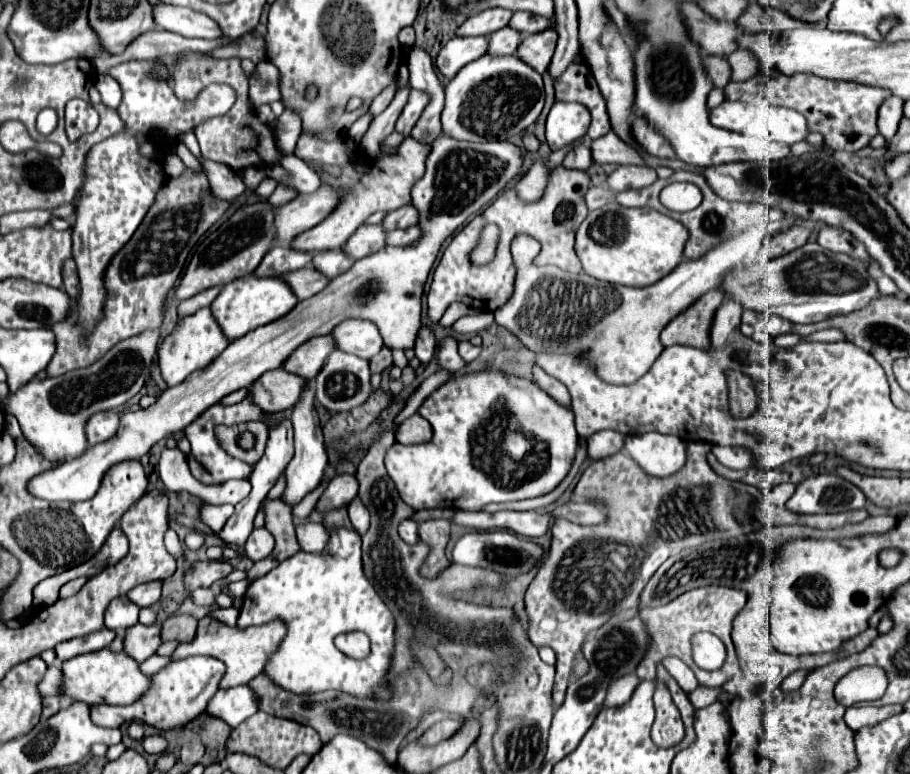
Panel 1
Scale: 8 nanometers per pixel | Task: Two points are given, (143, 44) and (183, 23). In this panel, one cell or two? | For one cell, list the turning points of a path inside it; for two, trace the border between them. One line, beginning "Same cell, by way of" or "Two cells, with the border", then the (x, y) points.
Two cells, with the border (155, 28), (162, 28), (166, 31), (173, 31), (174, 33), (183, 35), (187, 38), (202, 38), (211, 40), (217, 39)

